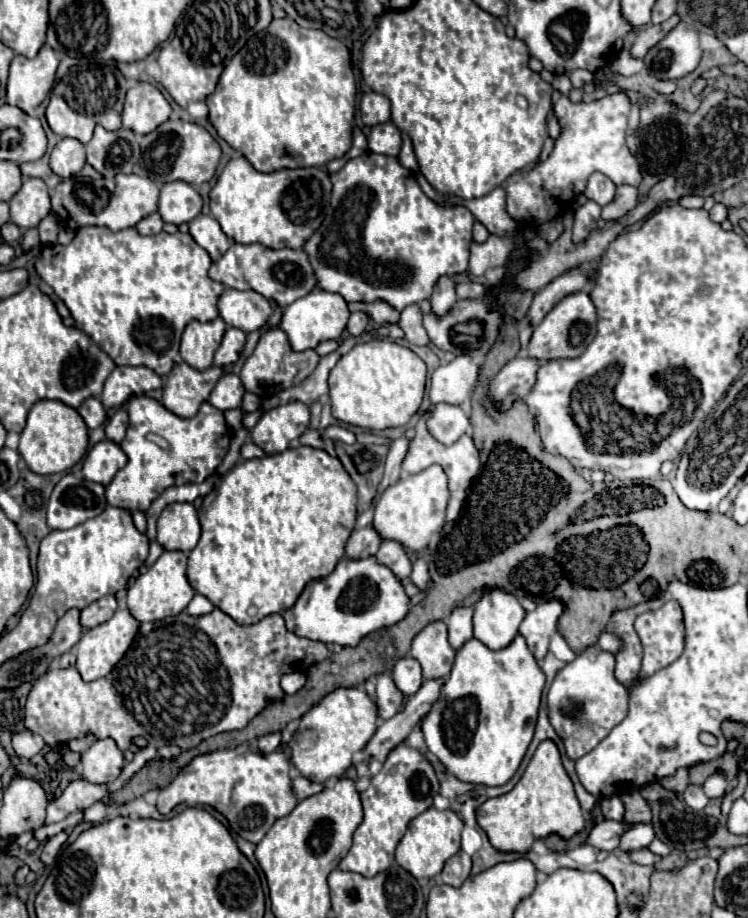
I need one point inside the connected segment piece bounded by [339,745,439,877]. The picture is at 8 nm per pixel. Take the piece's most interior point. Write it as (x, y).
(405, 786)

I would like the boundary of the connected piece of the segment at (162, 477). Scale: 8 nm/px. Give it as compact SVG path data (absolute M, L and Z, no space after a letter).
M143 394L129 399L127 413L129 429L119 445L129 461L105 487L109 505L119 505L131 511L147 511L151 501L155 501L167 487L203 483L221 465L229 449L231 429L225 423L223 411L209 403L201 405L195 417L183 419L165 409L159 401Z

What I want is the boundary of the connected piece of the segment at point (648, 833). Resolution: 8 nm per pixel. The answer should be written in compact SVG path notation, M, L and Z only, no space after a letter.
M633 823L623 835L621 835L621 851L635 851L647 847L655 839L651 823Z

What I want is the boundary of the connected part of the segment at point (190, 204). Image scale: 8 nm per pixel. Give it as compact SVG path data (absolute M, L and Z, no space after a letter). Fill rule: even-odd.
M171 181L161 187L159 215L165 223L189 223L201 213L201 195L185 181Z

